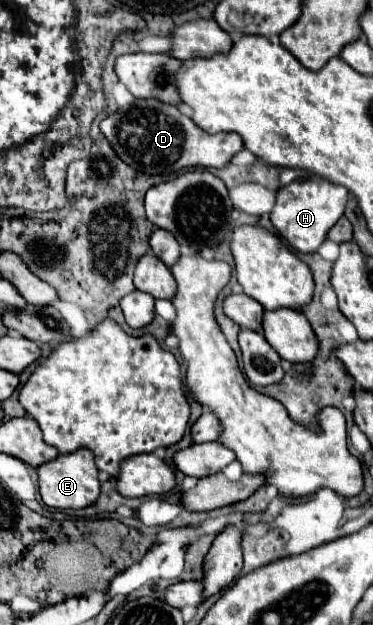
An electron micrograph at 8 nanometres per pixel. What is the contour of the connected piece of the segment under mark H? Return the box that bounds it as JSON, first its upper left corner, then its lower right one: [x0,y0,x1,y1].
[270,176,348,254]

